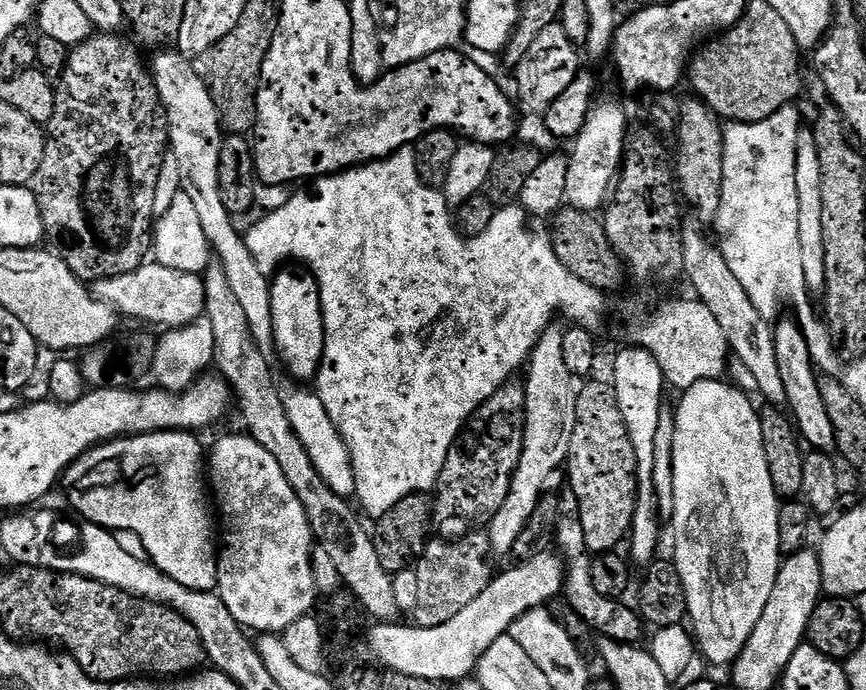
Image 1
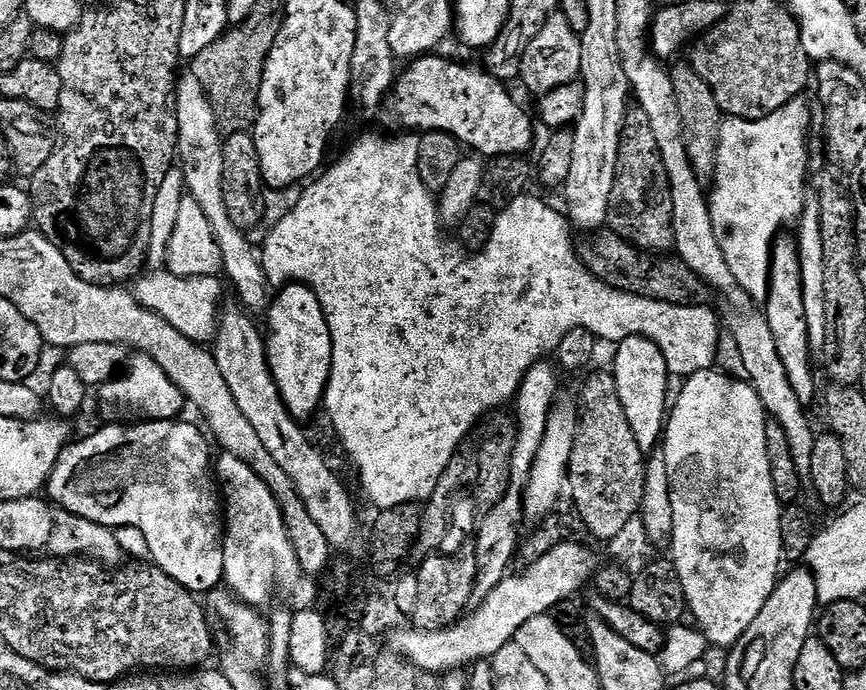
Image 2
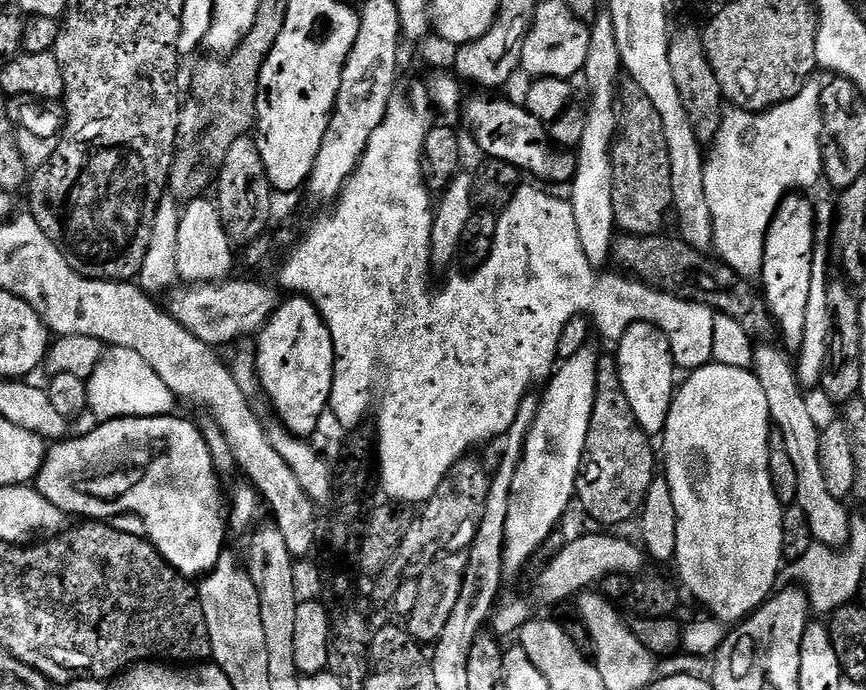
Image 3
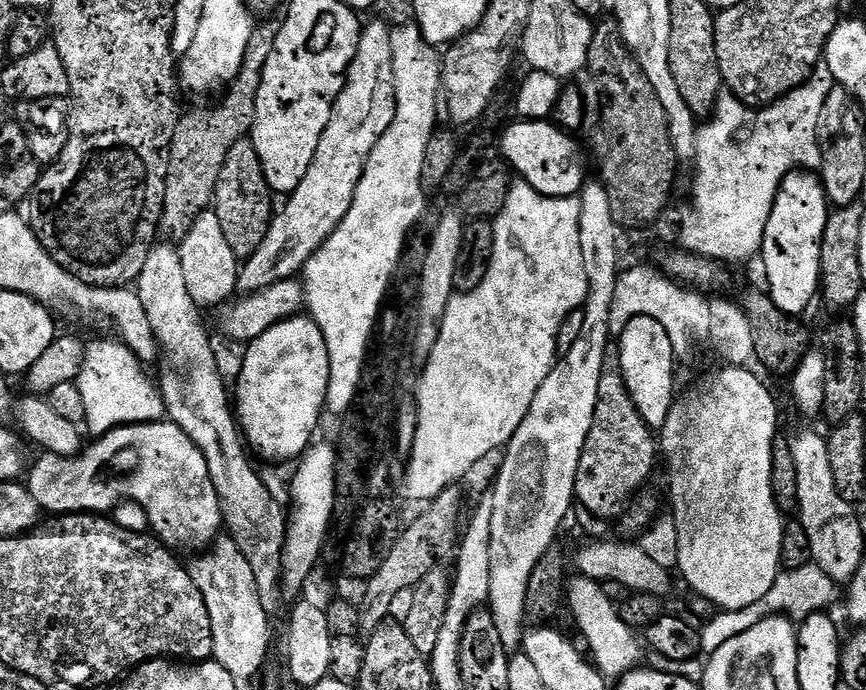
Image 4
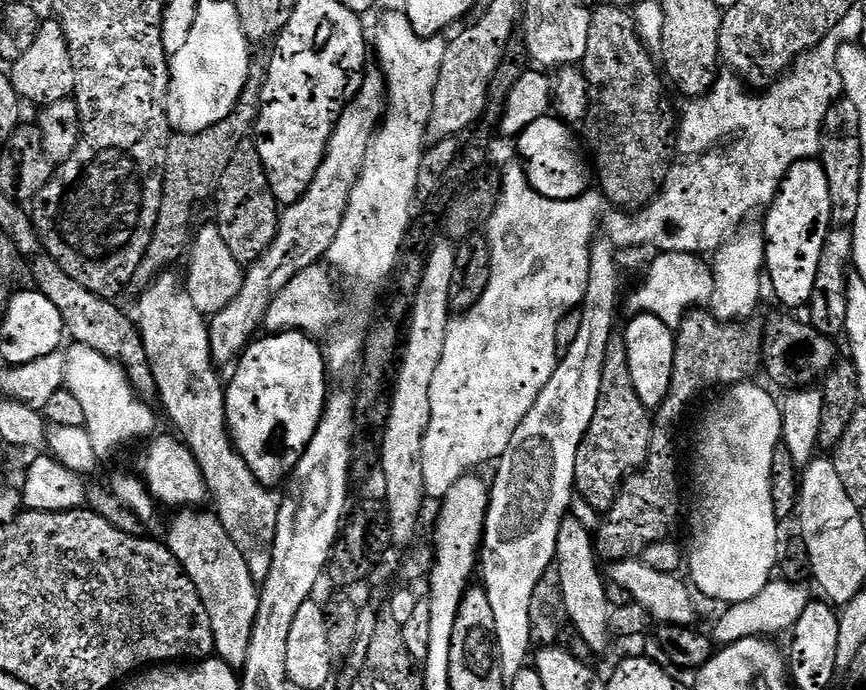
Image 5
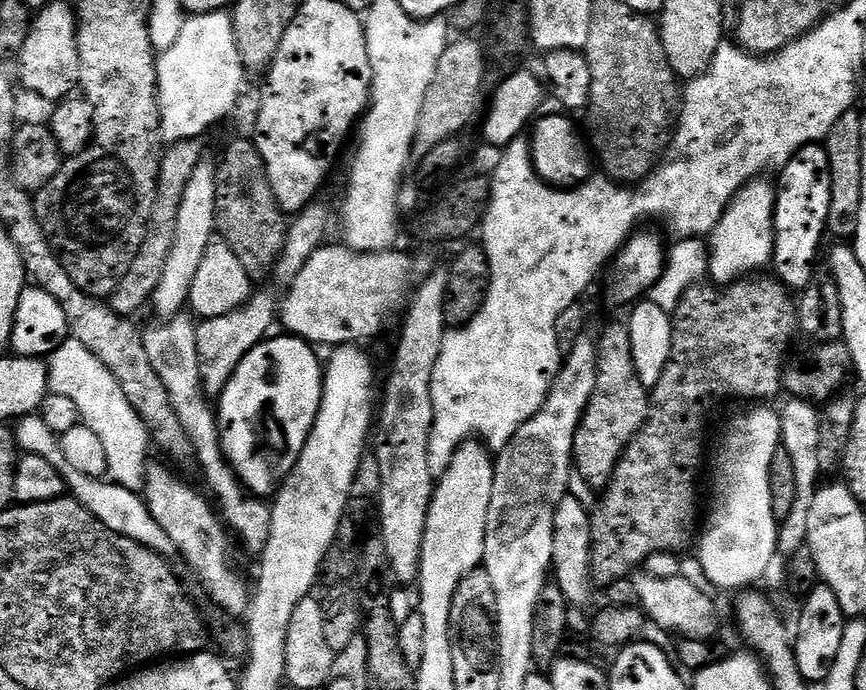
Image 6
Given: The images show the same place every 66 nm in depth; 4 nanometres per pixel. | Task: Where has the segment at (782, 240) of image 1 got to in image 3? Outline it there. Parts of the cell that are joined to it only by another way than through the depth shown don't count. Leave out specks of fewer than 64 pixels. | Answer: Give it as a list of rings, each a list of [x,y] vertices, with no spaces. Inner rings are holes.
[[[809,82],[794,99],[756,115],[737,110],[725,111],[715,141],[707,149],[704,181],[706,202],[710,202],[714,252],[742,278],[759,277],[764,265],[764,243],[768,227],[784,197],[795,193],[797,189],[808,190],[804,188],[821,183],[824,159],[820,149],[820,90],[819,83]]]

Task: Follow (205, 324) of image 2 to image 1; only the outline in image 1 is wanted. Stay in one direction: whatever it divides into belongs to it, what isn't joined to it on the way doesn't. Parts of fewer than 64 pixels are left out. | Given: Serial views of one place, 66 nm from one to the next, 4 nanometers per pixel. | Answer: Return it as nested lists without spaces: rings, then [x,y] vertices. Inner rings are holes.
[[[145,262],[138,270],[110,279],[93,281],[92,293],[97,300],[102,300],[116,309],[121,317],[133,316],[136,320],[149,320],[152,324],[161,324],[164,330],[184,328],[205,315],[205,284],[199,273],[171,270],[155,262]]]

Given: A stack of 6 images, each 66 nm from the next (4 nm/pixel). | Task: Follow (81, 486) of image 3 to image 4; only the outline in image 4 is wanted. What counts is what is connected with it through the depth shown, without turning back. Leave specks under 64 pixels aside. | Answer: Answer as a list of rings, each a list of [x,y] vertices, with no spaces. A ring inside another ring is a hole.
[[[130,424],[127,428],[116,428],[92,443],[96,444],[90,445],[89,448],[87,445],[74,456],[44,452],[33,464],[31,461],[26,472],[26,485],[35,502],[45,513],[108,514],[124,501],[133,500],[135,504],[142,506],[142,510],[146,510],[151,531],[173,550],[204,550],[221,535],[224,516],[220,513],[220,499],[214,490],[214,482],[210,482],[206,458],[202,458],[202,450],[198,450],[198,446],[190,440],[190,434],[183,432],[177,424]]]

